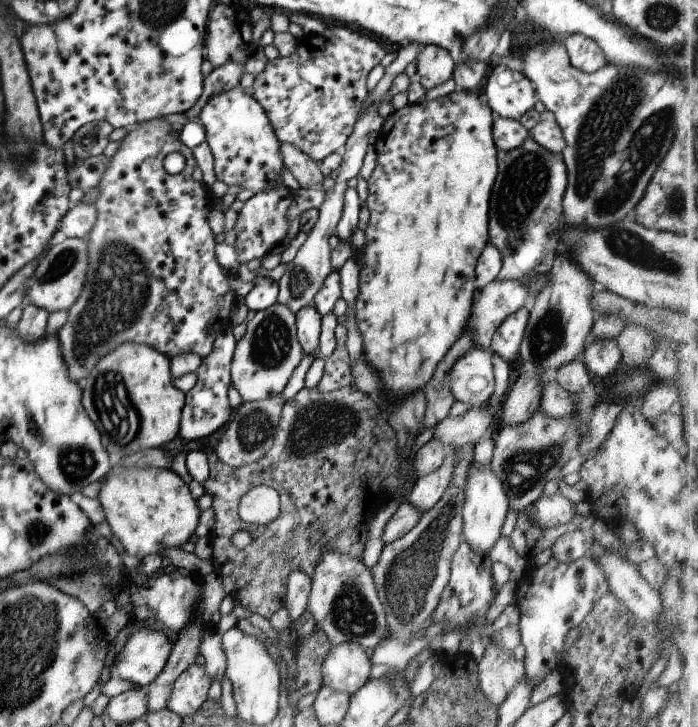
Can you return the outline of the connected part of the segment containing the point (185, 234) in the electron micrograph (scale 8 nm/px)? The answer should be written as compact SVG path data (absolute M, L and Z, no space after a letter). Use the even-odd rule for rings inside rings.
M164 117L154 118L154 120L141 122L132 128L128 128L126 136L120 142L120 148L118 148L114 156L111 156L110 164L108 164L102 180L97 184L100 194L98 194L98 200L94 204L98 210L98 220L96 220L94 228L86 237L88 242L86 282L82 287L78 300L69 308L70 313L68 314L66 324L57 332L60 348L62 348L62 356L66 360L68 372L70 372L70 380L74 380L74 382L84 380L92 372L92 368L98 364L98 360L102 356L106 356L108 352L112 352L114 348L118 348L120 344L126 342L145 344L158 349L162 354L168 356L169 359L174 358L174 356L180 356L184 352L186 354L194 352L201 359L205 359L212 352L218 334L226 333L226 328L231 326L230 310L232 310L232 304L234 304L234 298L236 298L237 294L233 288L230 288L230 273L218 264L216 252L214 252L217 244L214 241L215 234L212 233L208 225L208 214L213 209L217 198L209 187L202 182L196 182L192 178L192 172L194 172L194 168L197 166L196 158L194 158L192 149L186 148L186 145L182 144L181 140L178 140L178 129L179 127L168 124ZM171 152L183 154L186 159L186 167L178 174L170 174L164 168L164 158Z

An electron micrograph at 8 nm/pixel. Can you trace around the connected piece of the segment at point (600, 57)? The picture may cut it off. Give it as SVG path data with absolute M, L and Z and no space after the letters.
M582 33L567 35L563 44L567 50L570 64L582 72L592 74L608 64L600 45Z

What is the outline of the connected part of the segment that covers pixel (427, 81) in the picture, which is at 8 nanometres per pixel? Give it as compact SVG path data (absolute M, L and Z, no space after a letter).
M426 44L424 50L417 56L415 79L426 88L440 86L452 79L455 64L450 52L434 44Z

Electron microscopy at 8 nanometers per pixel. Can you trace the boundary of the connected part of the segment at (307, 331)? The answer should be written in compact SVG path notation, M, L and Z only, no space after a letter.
M313 305L304 306L296 316L297 337L306 356L319 353L321 334L321 314Z

